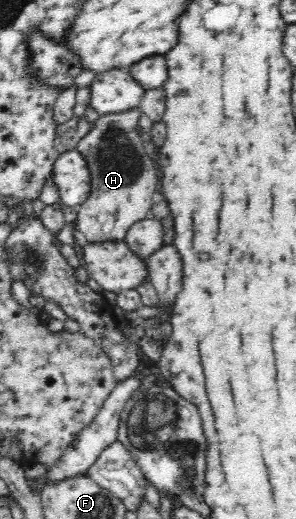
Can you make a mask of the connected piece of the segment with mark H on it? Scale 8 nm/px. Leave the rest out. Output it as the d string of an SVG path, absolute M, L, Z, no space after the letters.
M132 106L123 112L104 114L91 123L88 133L76 144L76 150L84 156L91 173L90 195L84 203L75 207L78 216L76 229L84 234L88 242L123 240L132 225L151 217L150 207L152 207L152 195L158 187L158 173L142 145L141 128L138 125L140 115L142 111L138 106Z

